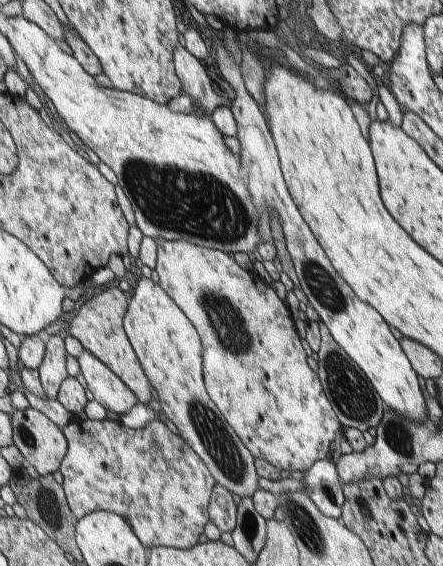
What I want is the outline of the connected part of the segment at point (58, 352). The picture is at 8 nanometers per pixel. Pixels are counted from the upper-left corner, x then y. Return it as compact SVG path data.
M62 332L50 336L47 340L45 359L39 371L49 398L58 399L62 383L70 377L68 374L68 350L66 350Z

